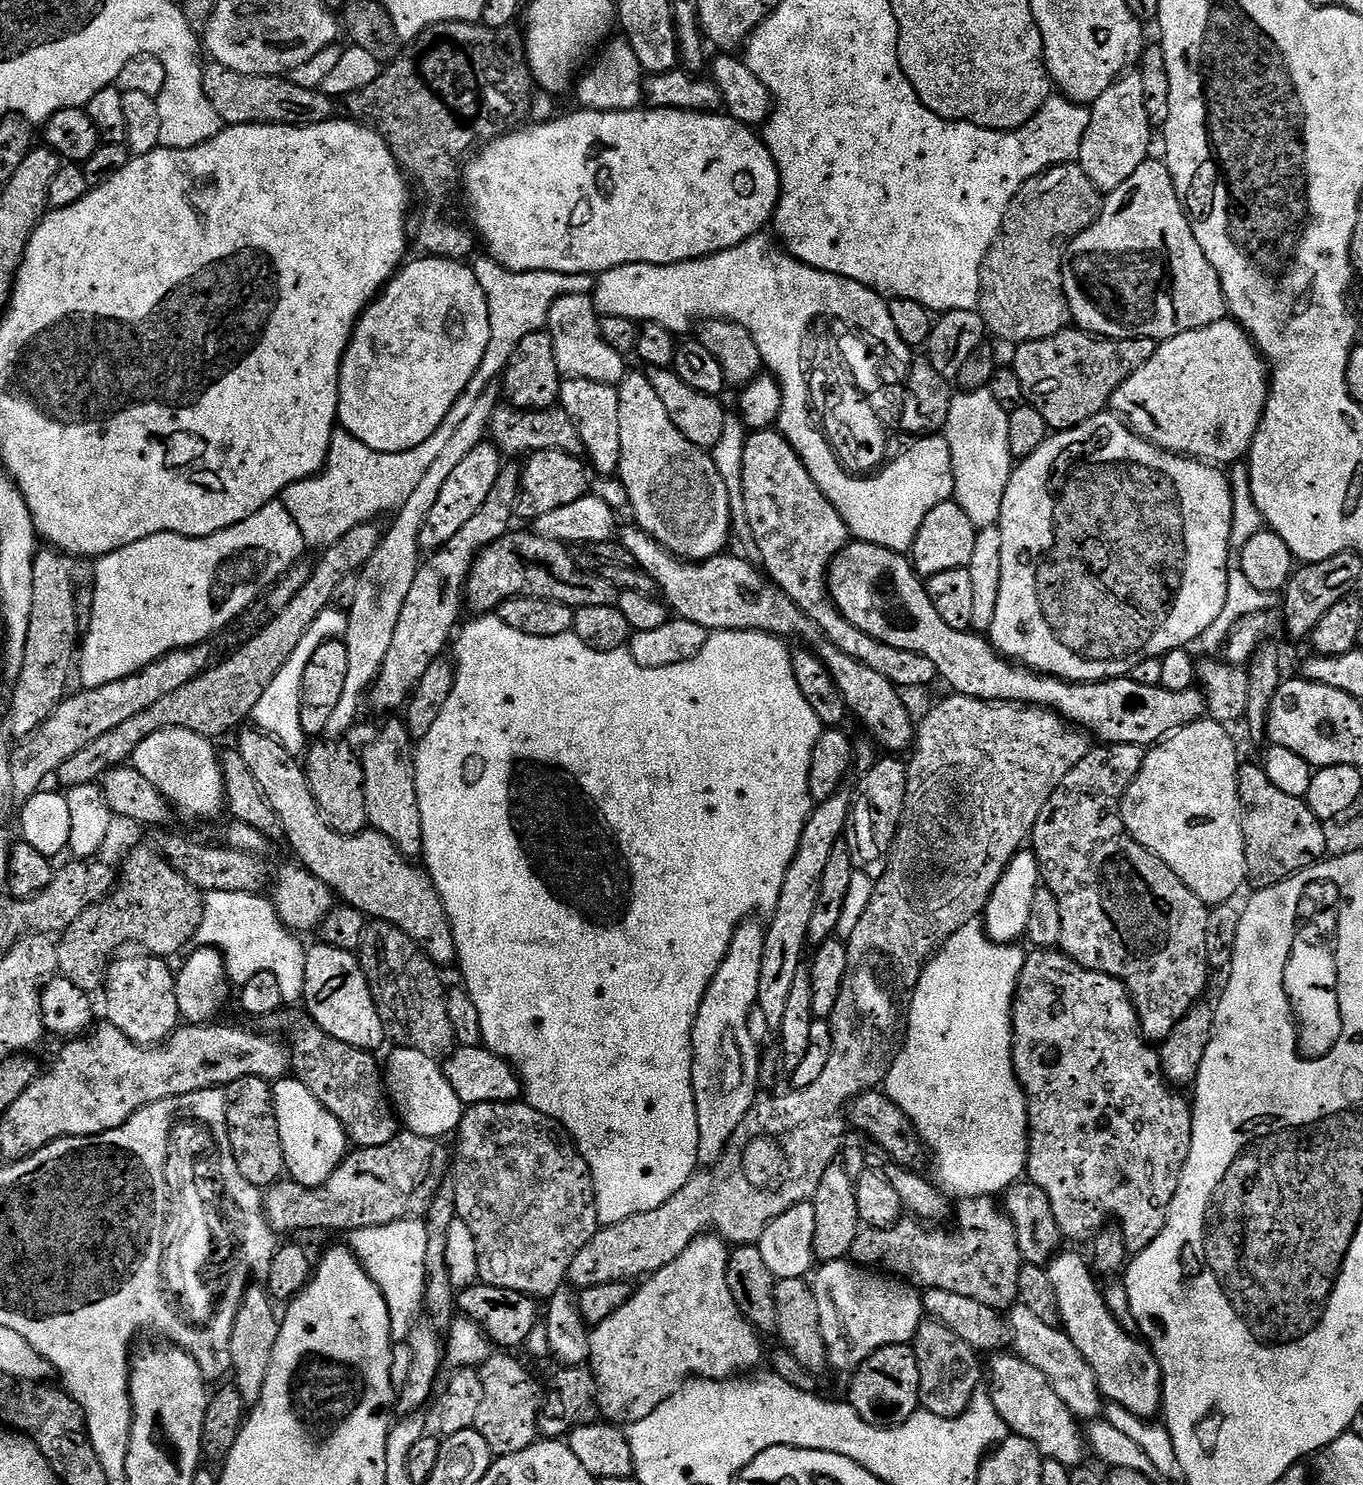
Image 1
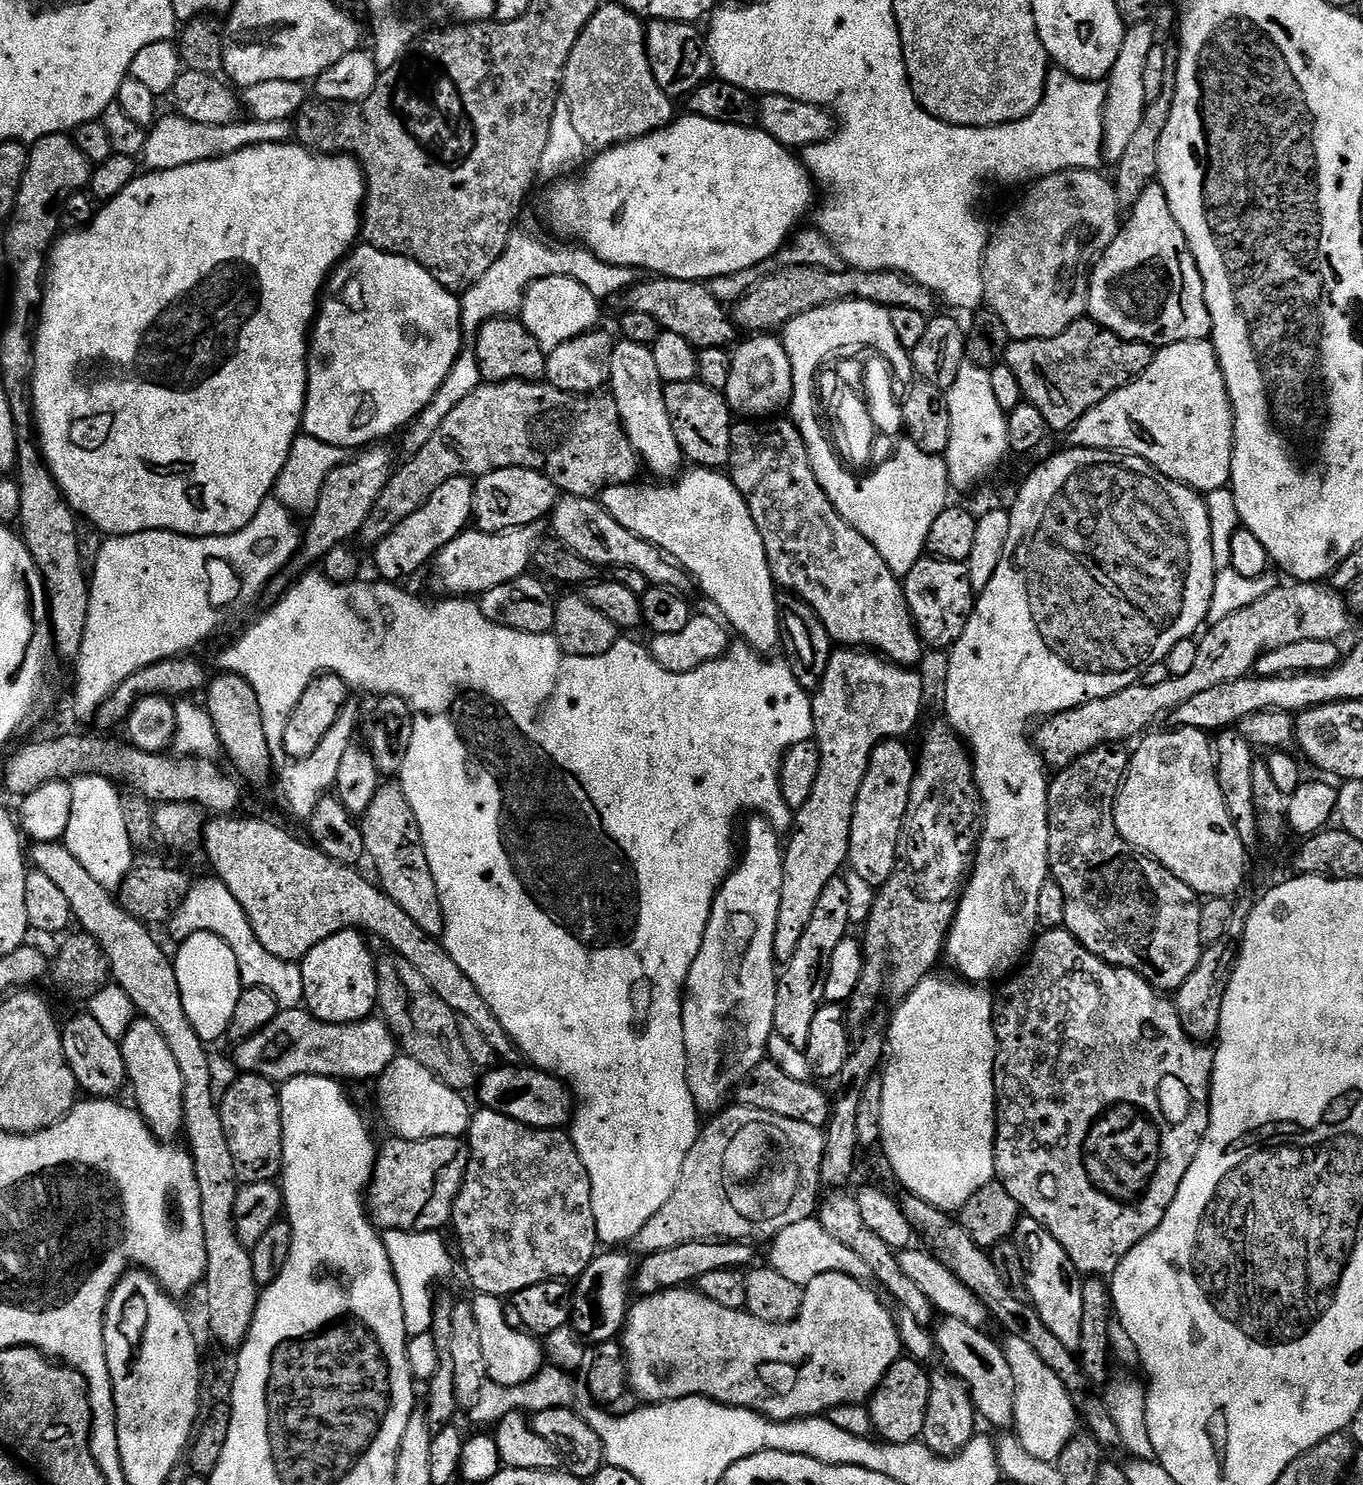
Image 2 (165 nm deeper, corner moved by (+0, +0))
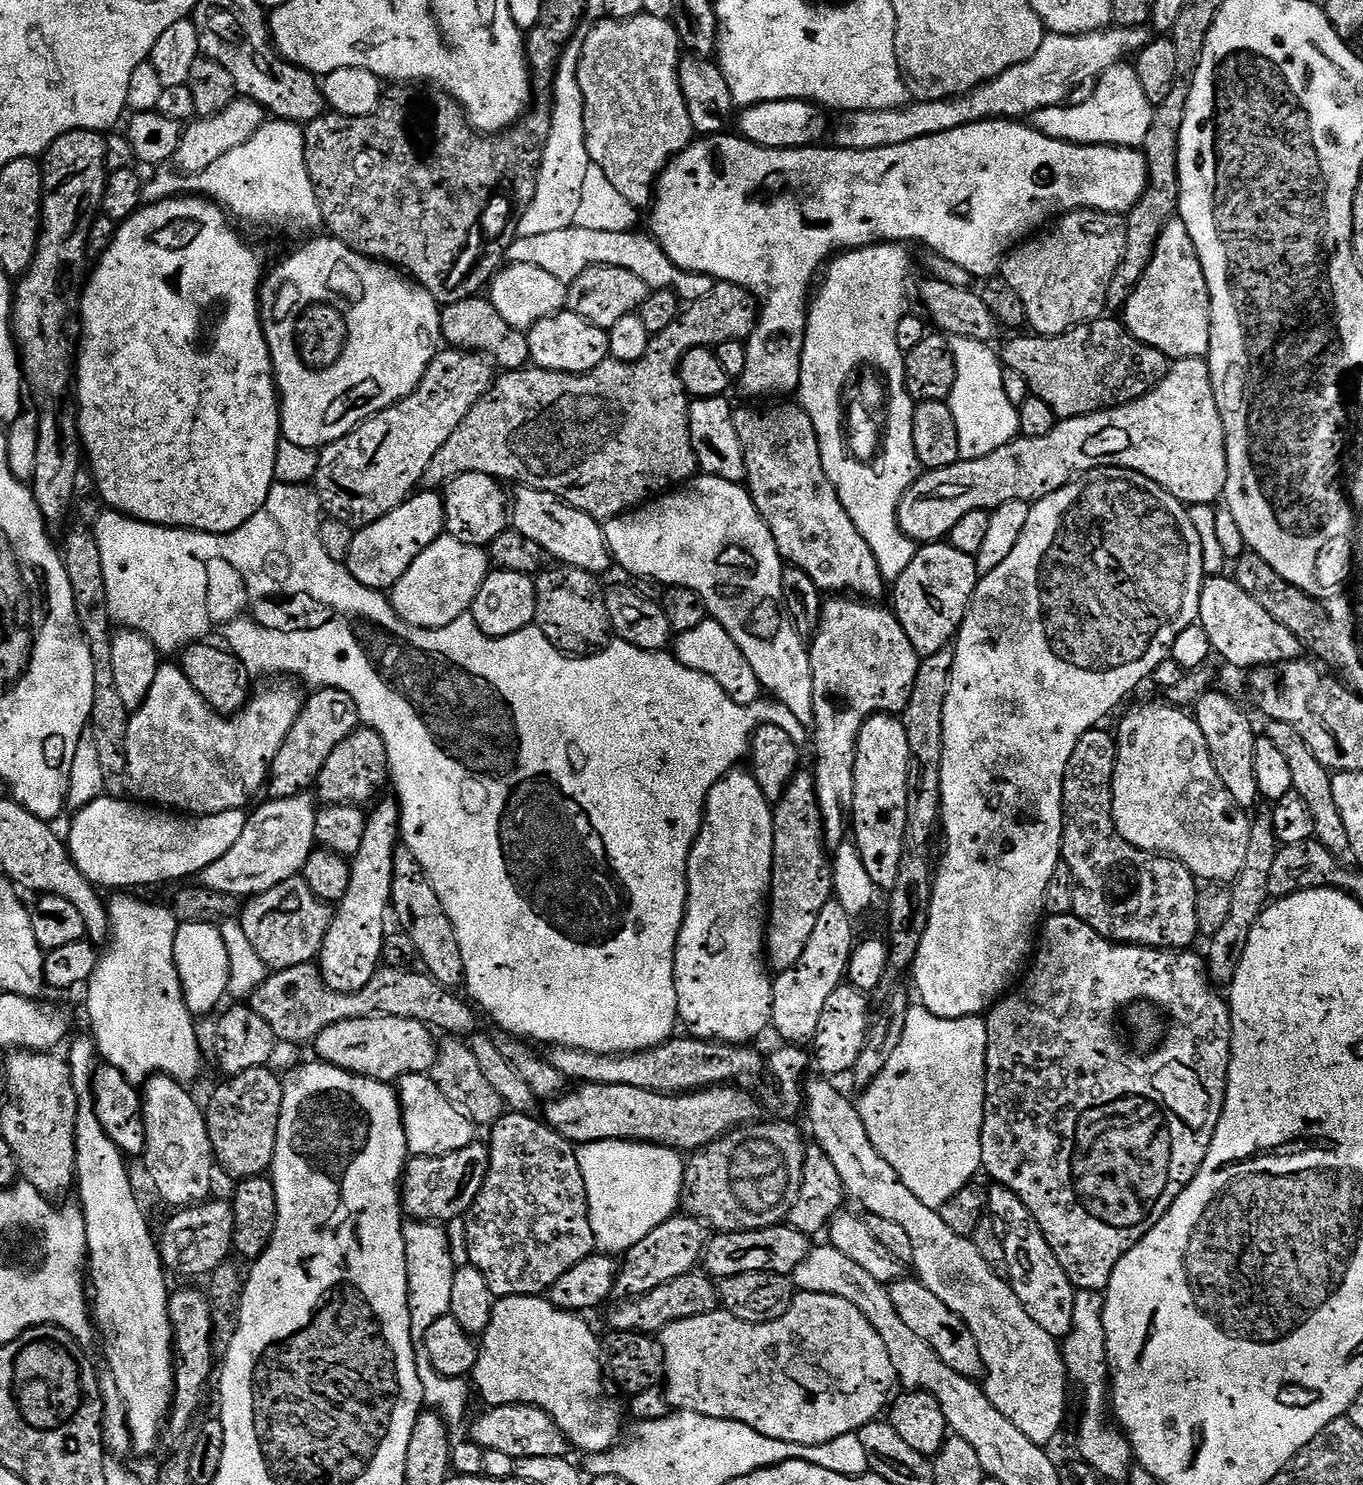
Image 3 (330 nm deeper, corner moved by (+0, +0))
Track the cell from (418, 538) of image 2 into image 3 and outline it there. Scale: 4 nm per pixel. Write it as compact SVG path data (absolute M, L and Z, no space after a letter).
M436 490L417 491L390 510L390 514L378 518L378 522L355 529L354 542L350 542L350 554L346 561L350 574L354 574L362 586L387 593L398 578L410 570L410 562L414 562L426 546L433 544L445 532L443 495Z

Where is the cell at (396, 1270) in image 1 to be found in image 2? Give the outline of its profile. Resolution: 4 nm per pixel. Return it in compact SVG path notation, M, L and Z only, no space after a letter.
M390 1230L383 1233L386 1254L390 1258L390 1266L394 1270L398 1290L402 1294L402 1314L406 1318L409 1337L431 1332L436 1305L436 1296L434 1291L432 1292L432 1287L435 1286L436 1280L452 1272L452 1256L448 1253L442 1237L440 1232Z

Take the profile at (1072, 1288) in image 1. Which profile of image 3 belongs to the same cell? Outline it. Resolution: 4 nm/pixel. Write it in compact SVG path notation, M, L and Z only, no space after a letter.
M999 1186L988 1188L988 1212L1004 1224L1008 1263L1006 1279L1018 1302L1022 1302L1026 1314L1030 1314L1030 1318L1034 1318L1034 1322L1038 1322L1046 1334L1057 1338L1068 1336L1070 1326L1074 1326L1074 1298L1077 1289L1072 1287L1070 1278L1066 1278L1066 1270L1058 1266L1058 1258L1054 1258L1054 1250L1050 1250L1038 1222L1034 1222L1030 1210L1022 1206L1018 1194Z

